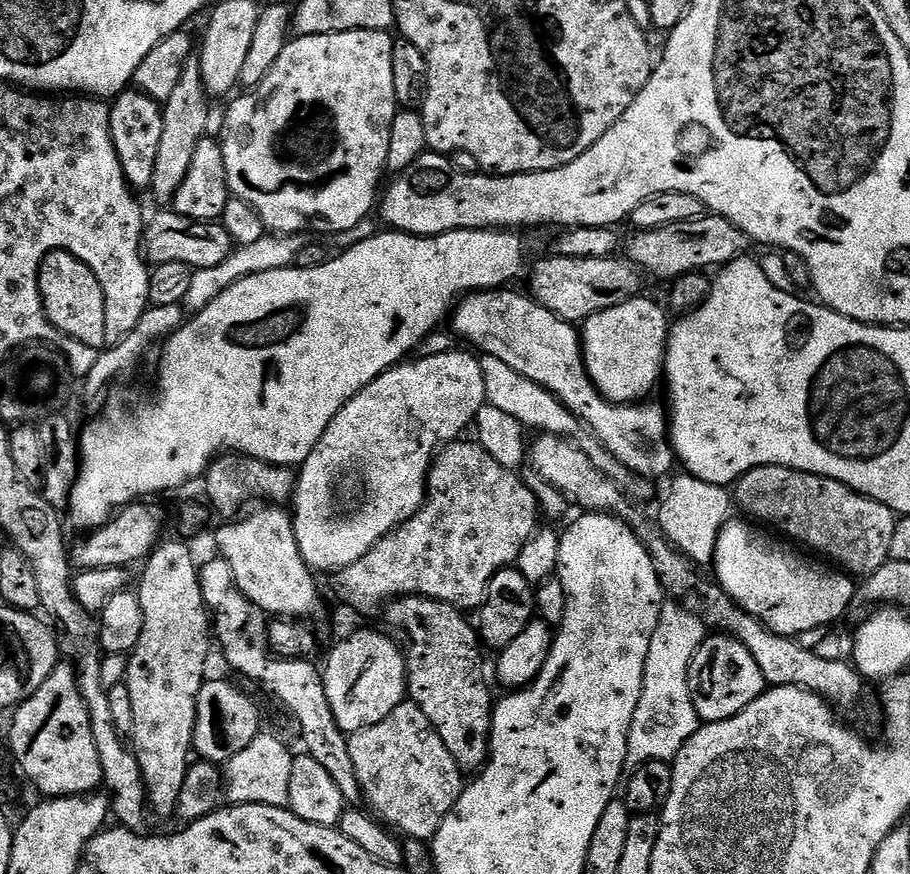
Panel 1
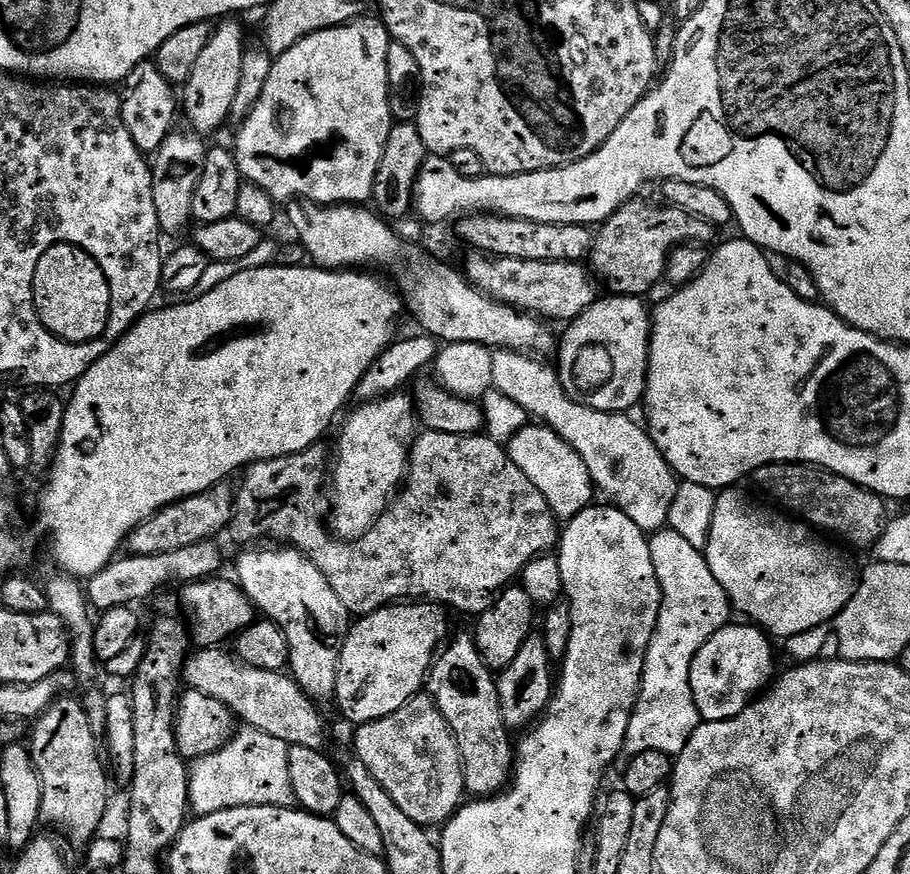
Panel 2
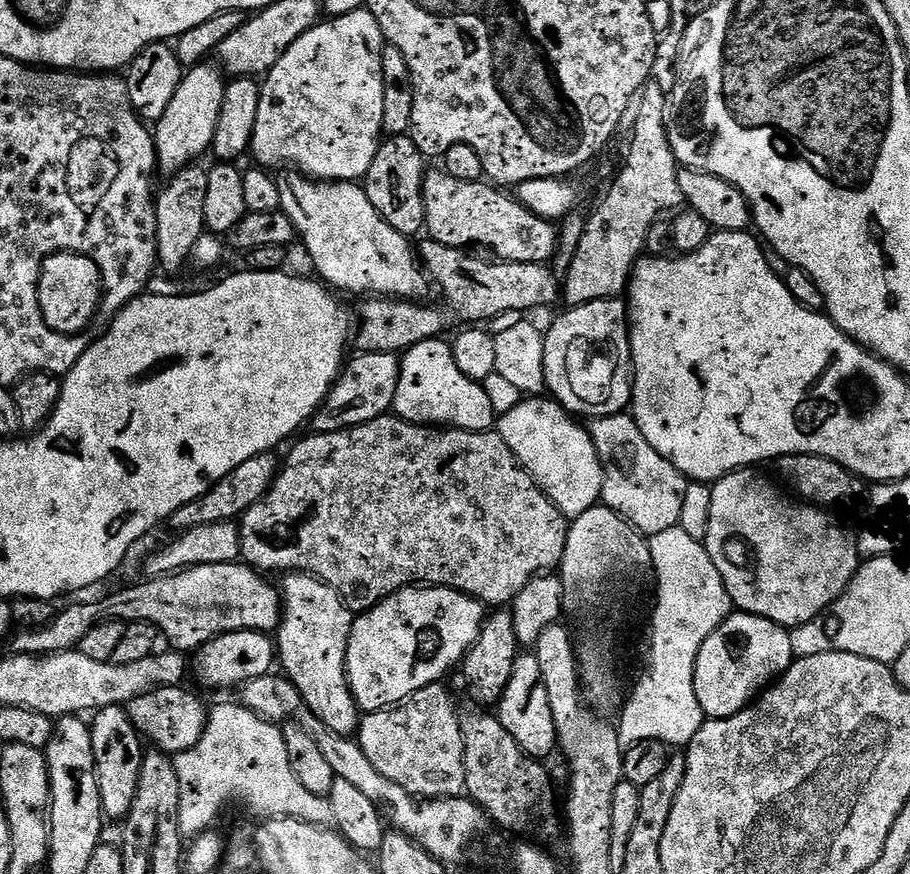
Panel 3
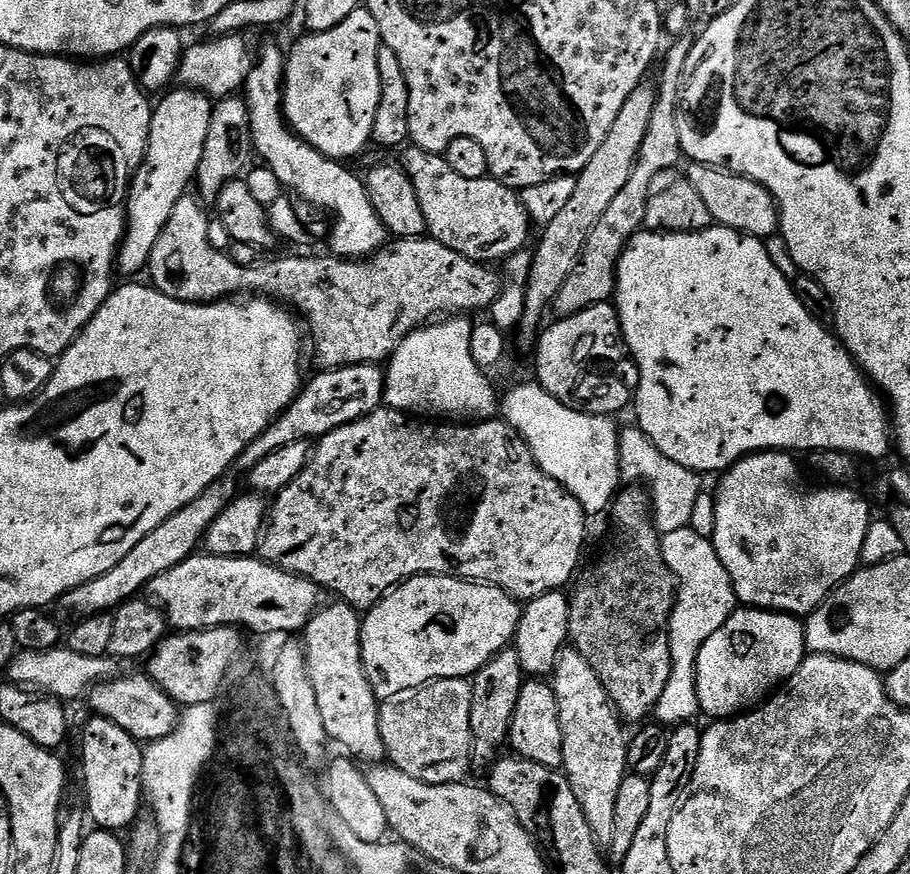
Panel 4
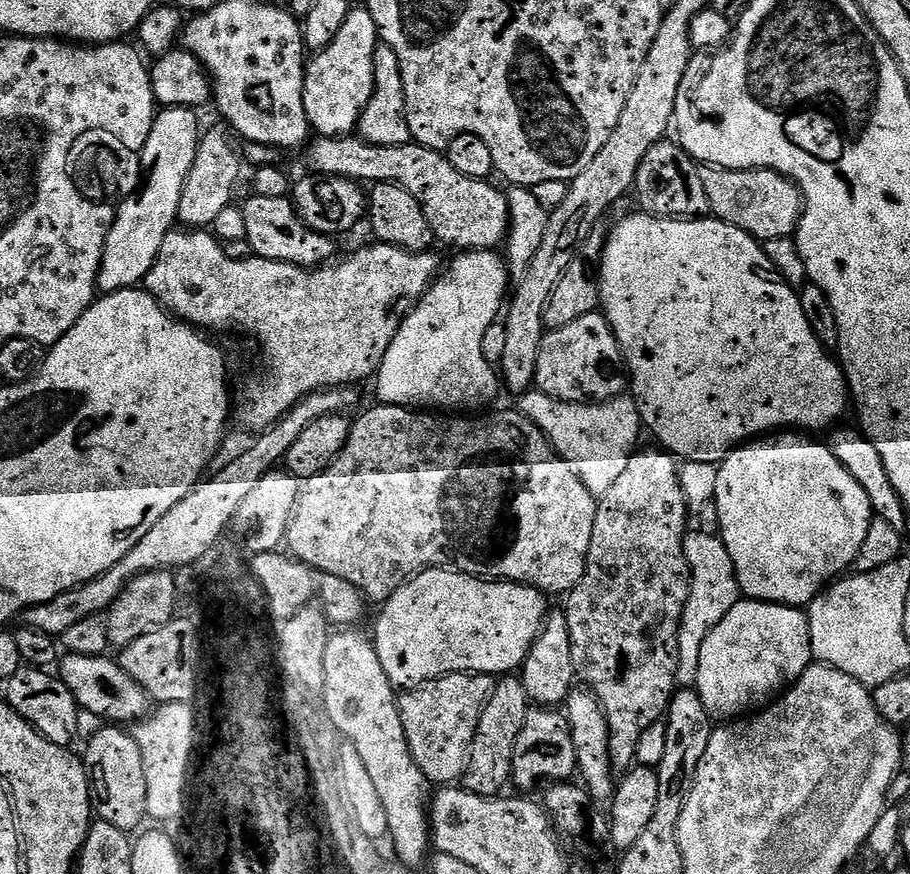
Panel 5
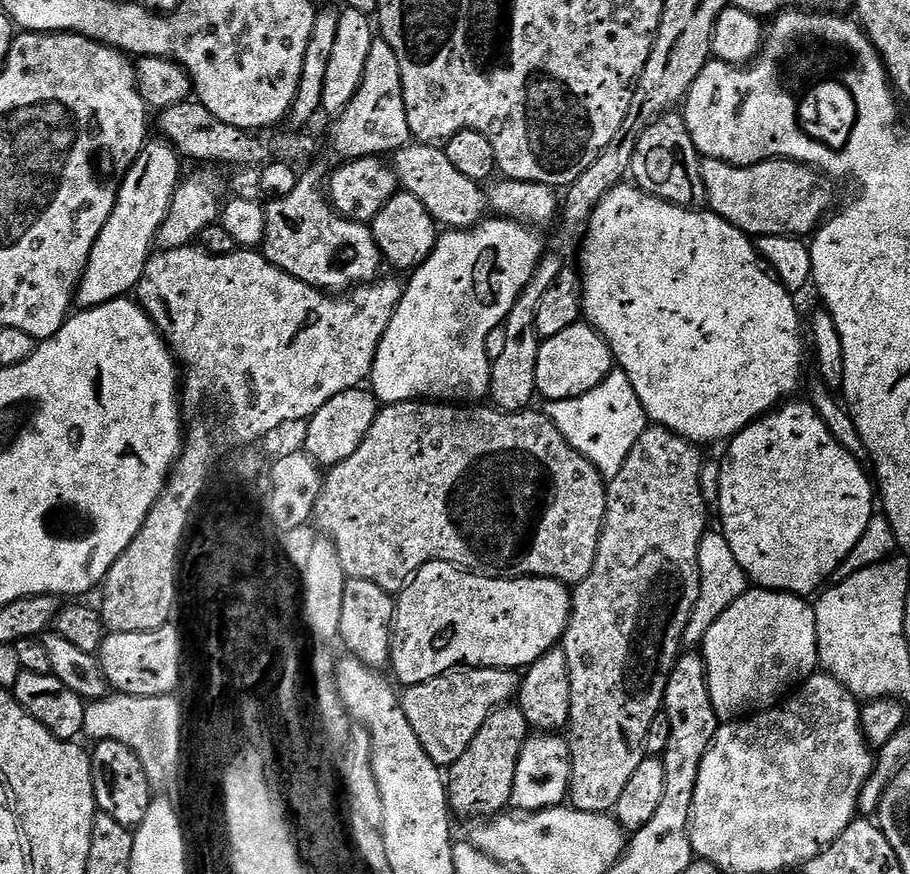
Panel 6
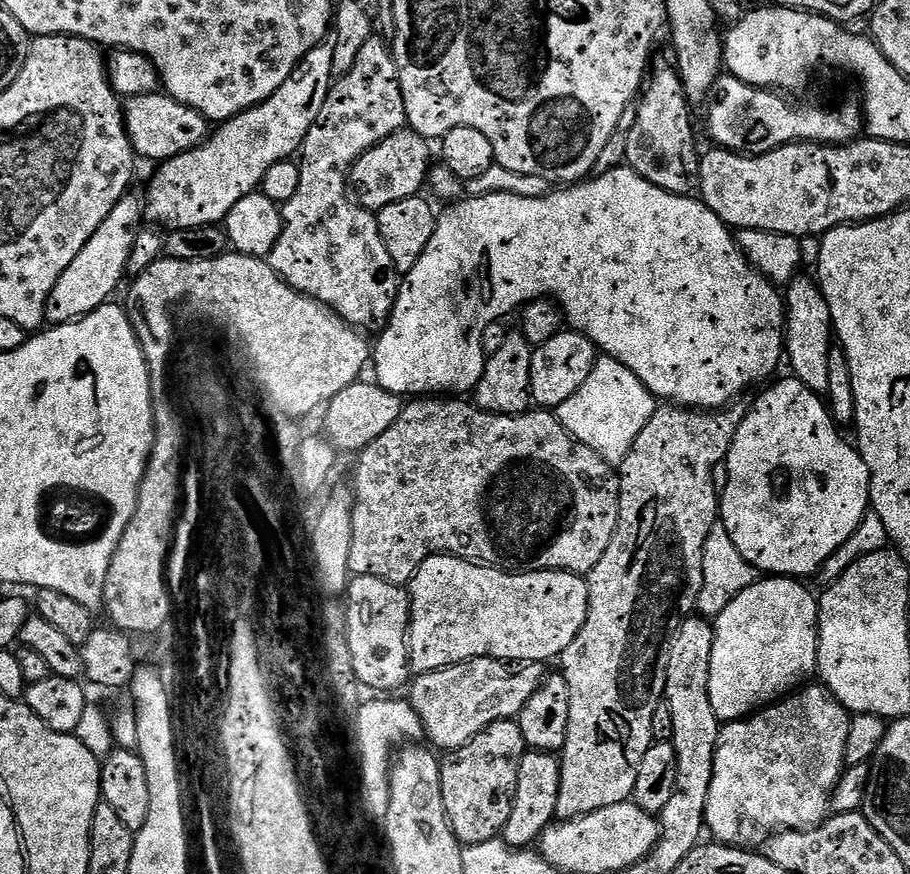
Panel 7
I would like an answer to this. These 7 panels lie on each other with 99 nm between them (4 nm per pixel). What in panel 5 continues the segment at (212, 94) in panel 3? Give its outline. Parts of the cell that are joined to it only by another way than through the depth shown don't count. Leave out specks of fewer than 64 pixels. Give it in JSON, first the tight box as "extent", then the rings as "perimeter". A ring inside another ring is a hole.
{"extent":[98,108,202,293],"perimeter":[[[191,108],[157,111],[150,138],[146,138],[146,146],[140,152],[142,183],[119,201],[116,221],[108,231],[100,263],[98,288],[101,293],[135,288],[144,281],[162,250],[162,242],[166,242],[168,233],[173,231],[178,220],[178,202],[182,202],[182,186],[186,186],[186,174],[190,174],[190,166],[194,166],[200,145],[202,127],[196,116]]]}

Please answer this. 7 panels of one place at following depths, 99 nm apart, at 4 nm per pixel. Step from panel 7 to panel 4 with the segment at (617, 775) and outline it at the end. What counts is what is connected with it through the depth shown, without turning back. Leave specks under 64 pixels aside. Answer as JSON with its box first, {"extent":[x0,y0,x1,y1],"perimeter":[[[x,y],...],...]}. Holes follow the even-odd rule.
{"extent":[568,486,678,722],"perimeter":[[[636,486],[625,487],[610,505],[611,516],[617,528],[616,545],[588,573],[585,571],[579,577],[580,585],[579,580],[575,585],[576,597],[573,595],[568,601],[568,638],[571,647],[577,648],[582,658],[594,666],[598,678],[602,678],[602,686],[606,686],[621,717],[625,721],[644,722],[648,720],[647,716],[651,717],[655,713],[658,700],[662,698],[662,690],[666,690],[666,682],[670,682],[672,659],[668,623],[676,605],[678,585],[676,575],[670,566],[666,566],[660,549],[662,536],[656,531],[652,519],[652,502],[647,491]]]}

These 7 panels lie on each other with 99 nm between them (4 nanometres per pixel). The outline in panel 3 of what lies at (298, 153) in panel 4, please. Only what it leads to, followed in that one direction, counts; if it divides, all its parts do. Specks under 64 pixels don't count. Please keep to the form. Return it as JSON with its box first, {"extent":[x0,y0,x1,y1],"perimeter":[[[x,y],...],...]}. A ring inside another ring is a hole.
{"extent":[276,170,430,302],"perimeter":[[[284,170],[276,185],[280,191],[280,211],[290,218],[299,243],[304,243],[316,267],[315,275],[325,285],[341,293],[368,292],[364,294],[376,298],[413,302],[425,299],[430,277],[418,262],[413,241],[384,221],[359,183],[313,180],[302,172]]]}

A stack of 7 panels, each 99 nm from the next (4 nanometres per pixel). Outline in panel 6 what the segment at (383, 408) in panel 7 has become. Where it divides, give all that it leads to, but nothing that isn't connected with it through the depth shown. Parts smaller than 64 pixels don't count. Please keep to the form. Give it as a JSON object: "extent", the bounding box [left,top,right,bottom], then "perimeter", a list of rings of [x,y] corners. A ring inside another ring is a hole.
{"extent":[303,386,378,470],"perimeter":[[[364,386],[351,388],[334,398],[330,398],[330,402],[326,402],[326,406],[319,408],[308,420],[303,451],[321,469],[331,470],[336,464],[341,464],[343,460],[350,458],[350,454],[354,454],[354,450],[358,450],[358,446],[366,438],[370,426],[374,426],[374,418],[376,417],[377,411],[378,401],[376,397]]]}

